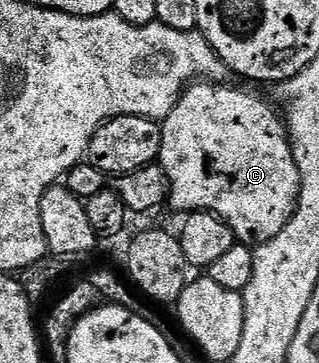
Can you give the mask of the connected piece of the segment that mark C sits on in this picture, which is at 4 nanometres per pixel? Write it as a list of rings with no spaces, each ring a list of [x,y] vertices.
[[[195,82],[183,92],[182,97],[178,100],[178,105],[172,110],[172,114],[168,114],[166,120],[161,121],[161,126],[162,141],[160,142],[157,163],[162,165],[164,174],[170,183],[169,207],[174,207],[176,211],[182,212],[181,214],[213,212],[234,231],[234,239],[239,244],[257,246],[276,238],[276,234],[280,234],[280,230],[284,230],[284,226],[290,221],[295,208],[298,207],[298,191],[302,189],[302,179],[290,149],[290,138],[286,135],[286,125],[279,109],[277,112],[264,97],[257,96],[254,92],[233,88],[230,82]]]

